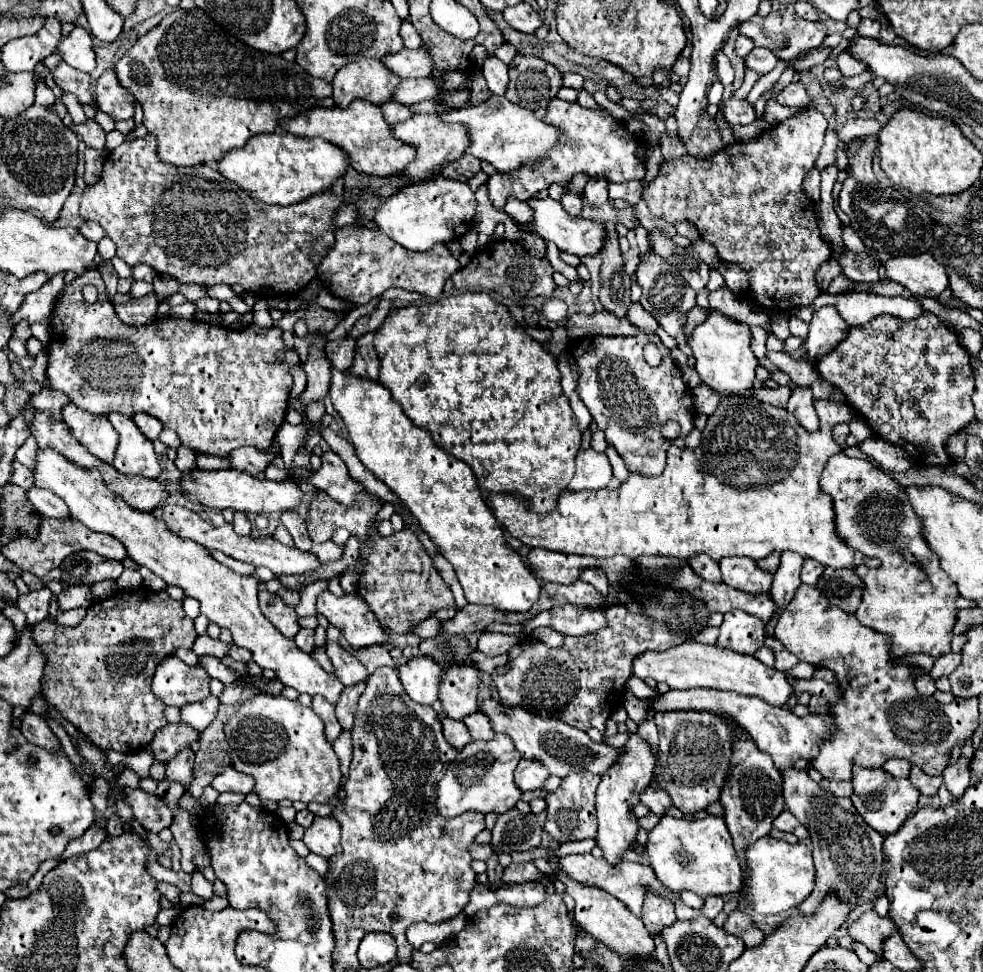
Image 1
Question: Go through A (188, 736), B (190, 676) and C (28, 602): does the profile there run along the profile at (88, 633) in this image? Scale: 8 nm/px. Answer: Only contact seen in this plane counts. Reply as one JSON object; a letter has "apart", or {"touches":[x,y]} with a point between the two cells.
{"A":{"touches":[156,732]},"B":{"touches":[151,680]},"C":{"touches":[39,621]}}

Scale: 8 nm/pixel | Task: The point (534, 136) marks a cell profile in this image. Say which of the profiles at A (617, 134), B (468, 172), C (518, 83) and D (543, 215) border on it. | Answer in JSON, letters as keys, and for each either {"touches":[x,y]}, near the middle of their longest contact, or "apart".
{"A":{"touches":[541,157]},"B":{"touches":[473,156]},"C":{"touches":[516,104]},"D":"apart"}

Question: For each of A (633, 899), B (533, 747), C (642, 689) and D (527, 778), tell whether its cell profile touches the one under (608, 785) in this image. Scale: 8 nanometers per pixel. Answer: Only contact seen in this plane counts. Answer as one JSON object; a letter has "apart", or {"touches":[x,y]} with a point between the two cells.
{"A":{"touches":[611,863]},"B":{"touches":[615,763]},"C":"apart","D":"apart"}

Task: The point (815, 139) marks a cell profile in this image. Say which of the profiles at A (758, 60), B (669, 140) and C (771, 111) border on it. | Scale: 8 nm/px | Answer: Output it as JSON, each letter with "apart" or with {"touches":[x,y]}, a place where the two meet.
{"A":"apart","B":{"touches":[676,158]},"C":{"touches":[786,118]}}

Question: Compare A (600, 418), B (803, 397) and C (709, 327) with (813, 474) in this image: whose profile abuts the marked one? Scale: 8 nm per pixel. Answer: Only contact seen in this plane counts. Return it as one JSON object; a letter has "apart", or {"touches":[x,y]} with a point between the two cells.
{"A":{"touches":[664,466]},"B":{"touches":[800,422]},"C":{"touches":[735,394]}}

